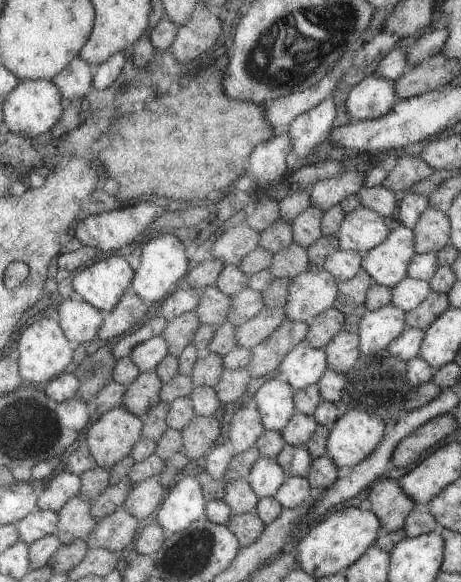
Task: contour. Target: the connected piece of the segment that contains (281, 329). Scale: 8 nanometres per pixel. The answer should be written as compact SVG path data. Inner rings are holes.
M283 320L265 340L250 348L251 358L245 368L250 377L264 377L275 372L278 362L307 332L307 323Z

